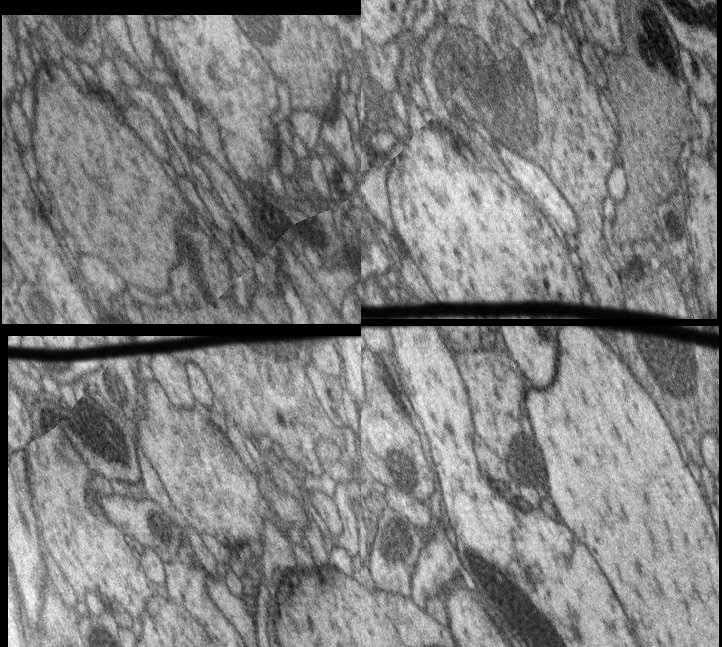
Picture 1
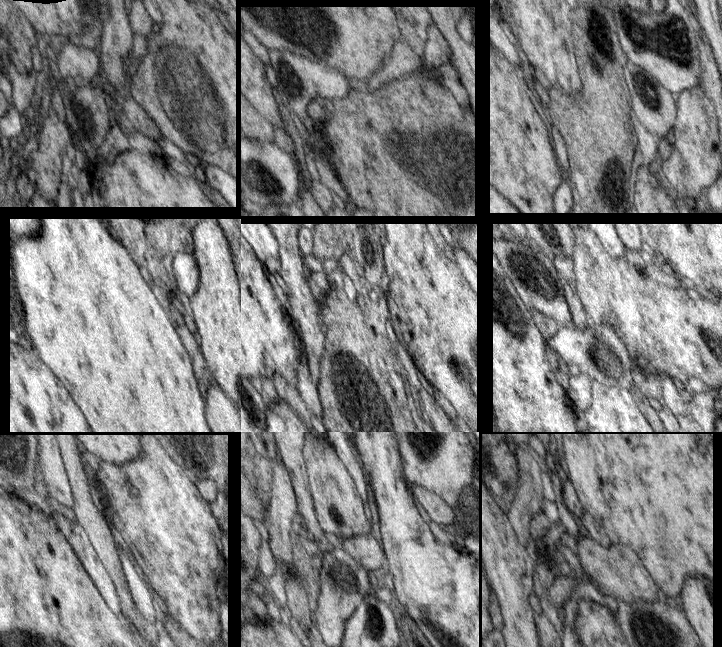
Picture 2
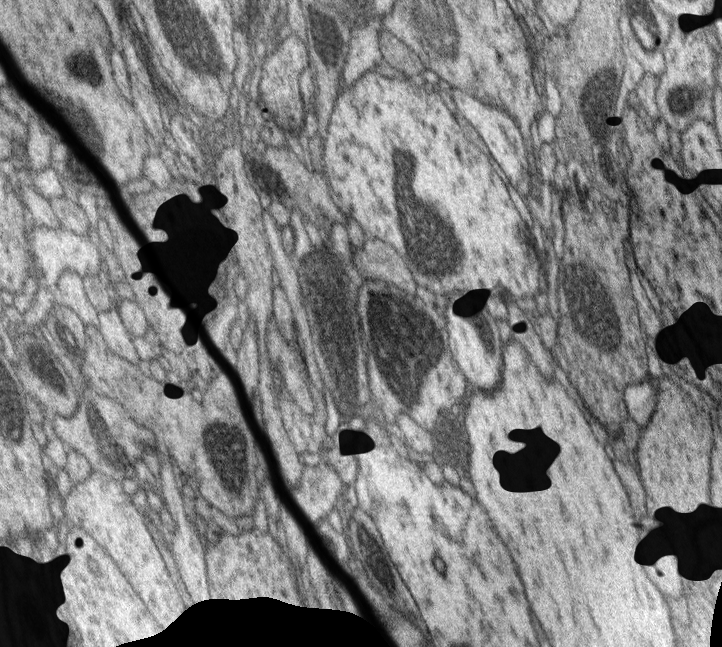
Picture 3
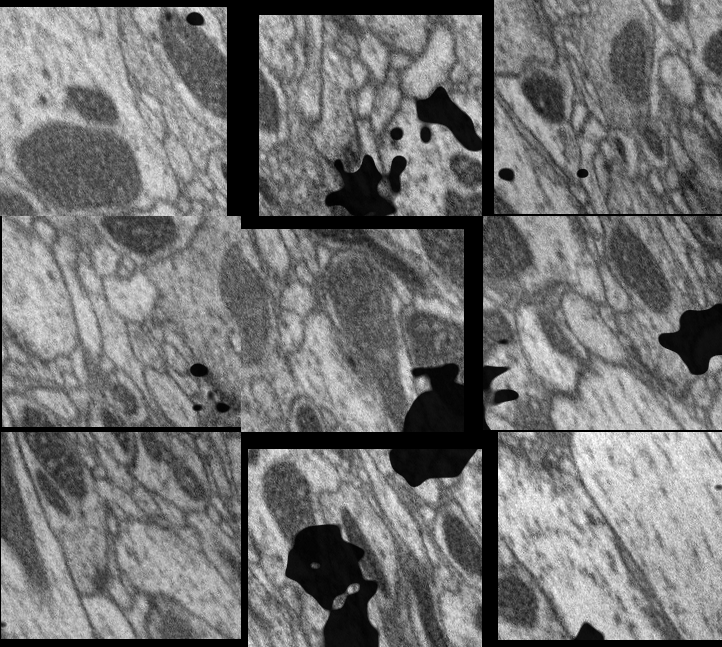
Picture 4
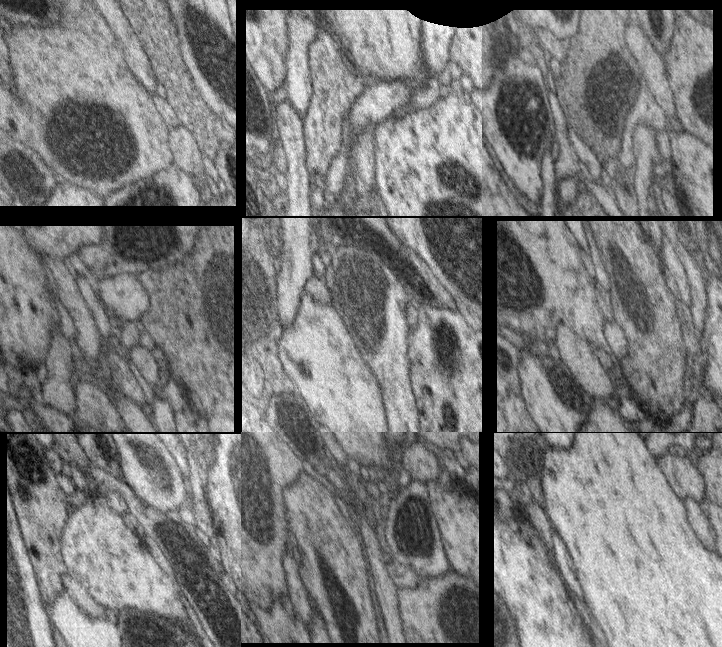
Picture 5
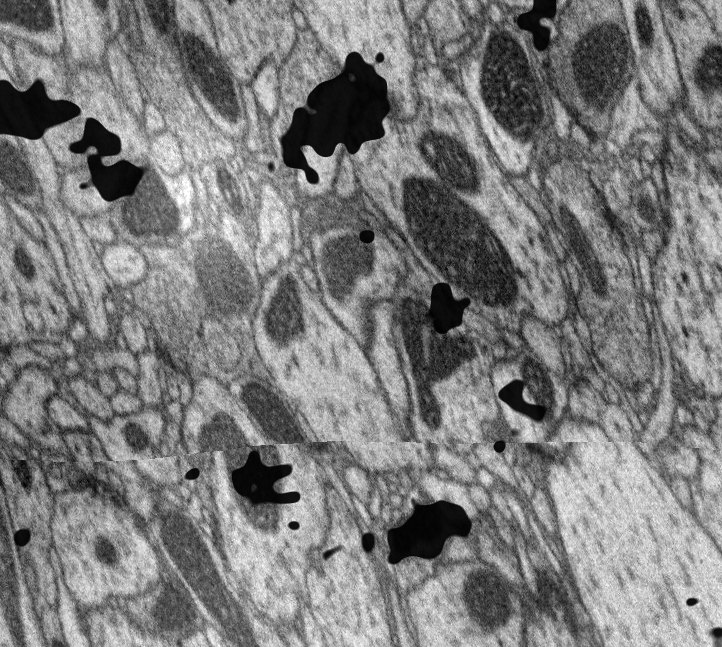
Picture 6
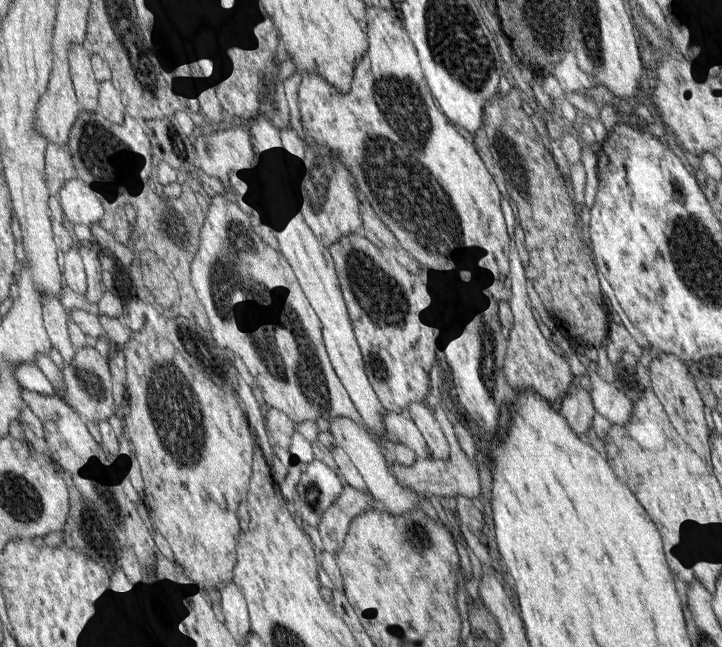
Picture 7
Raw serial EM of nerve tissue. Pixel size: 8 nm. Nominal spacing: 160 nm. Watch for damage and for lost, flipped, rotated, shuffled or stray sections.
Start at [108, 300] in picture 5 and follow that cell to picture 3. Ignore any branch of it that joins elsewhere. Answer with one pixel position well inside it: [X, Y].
[56, 252]

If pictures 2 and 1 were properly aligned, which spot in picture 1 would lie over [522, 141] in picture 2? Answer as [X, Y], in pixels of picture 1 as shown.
[564, 108]

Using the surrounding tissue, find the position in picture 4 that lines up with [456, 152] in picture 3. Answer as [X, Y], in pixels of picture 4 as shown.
[511, 151]

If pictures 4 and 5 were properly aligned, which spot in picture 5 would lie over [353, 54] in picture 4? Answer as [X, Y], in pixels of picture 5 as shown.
[352, 68]

